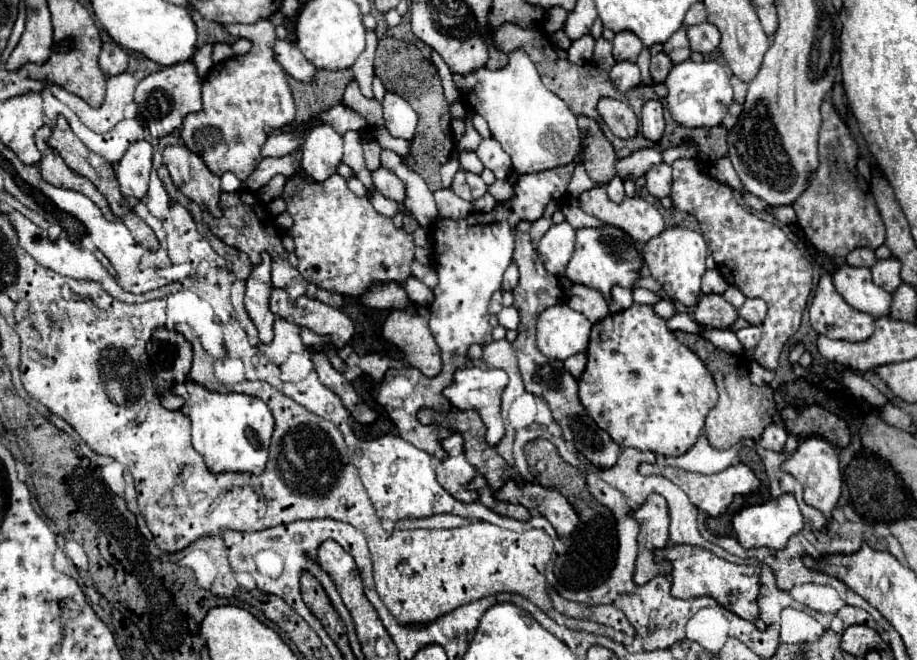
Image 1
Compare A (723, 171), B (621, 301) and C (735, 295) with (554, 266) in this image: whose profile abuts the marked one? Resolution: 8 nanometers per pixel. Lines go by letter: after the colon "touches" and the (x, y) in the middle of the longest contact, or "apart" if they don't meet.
A: apart
B: apart
C: apart

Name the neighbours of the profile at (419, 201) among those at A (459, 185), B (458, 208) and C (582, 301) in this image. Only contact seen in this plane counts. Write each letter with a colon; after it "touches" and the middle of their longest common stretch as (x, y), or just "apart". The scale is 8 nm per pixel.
A: apart
B: touches (435, 204)
C: apart

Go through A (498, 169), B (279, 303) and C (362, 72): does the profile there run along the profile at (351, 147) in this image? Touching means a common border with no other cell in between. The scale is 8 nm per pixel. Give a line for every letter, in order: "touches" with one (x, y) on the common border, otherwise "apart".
A: apart
B: apart
C: apart

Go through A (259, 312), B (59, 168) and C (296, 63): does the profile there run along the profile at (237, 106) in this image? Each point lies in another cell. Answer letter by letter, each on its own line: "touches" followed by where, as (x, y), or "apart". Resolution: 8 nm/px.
A: apart
B: apart
C: touches (276, 58)

